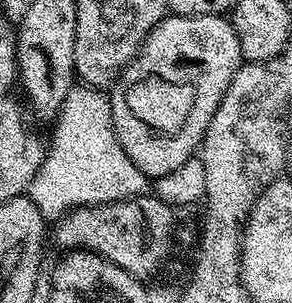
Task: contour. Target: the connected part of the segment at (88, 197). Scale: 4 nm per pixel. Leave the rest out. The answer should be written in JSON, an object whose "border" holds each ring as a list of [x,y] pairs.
{"border":[[[75,83],[52,127],[54,137],[48,140],[46,156],[28,189],[30,200],[36,202],[36,210],[47,222],[57,222],[79,208],[111,204],[113,200],[127,200],[147,191],[147,176],[128,158],[116,138],[110,97],[105,91]]]}

